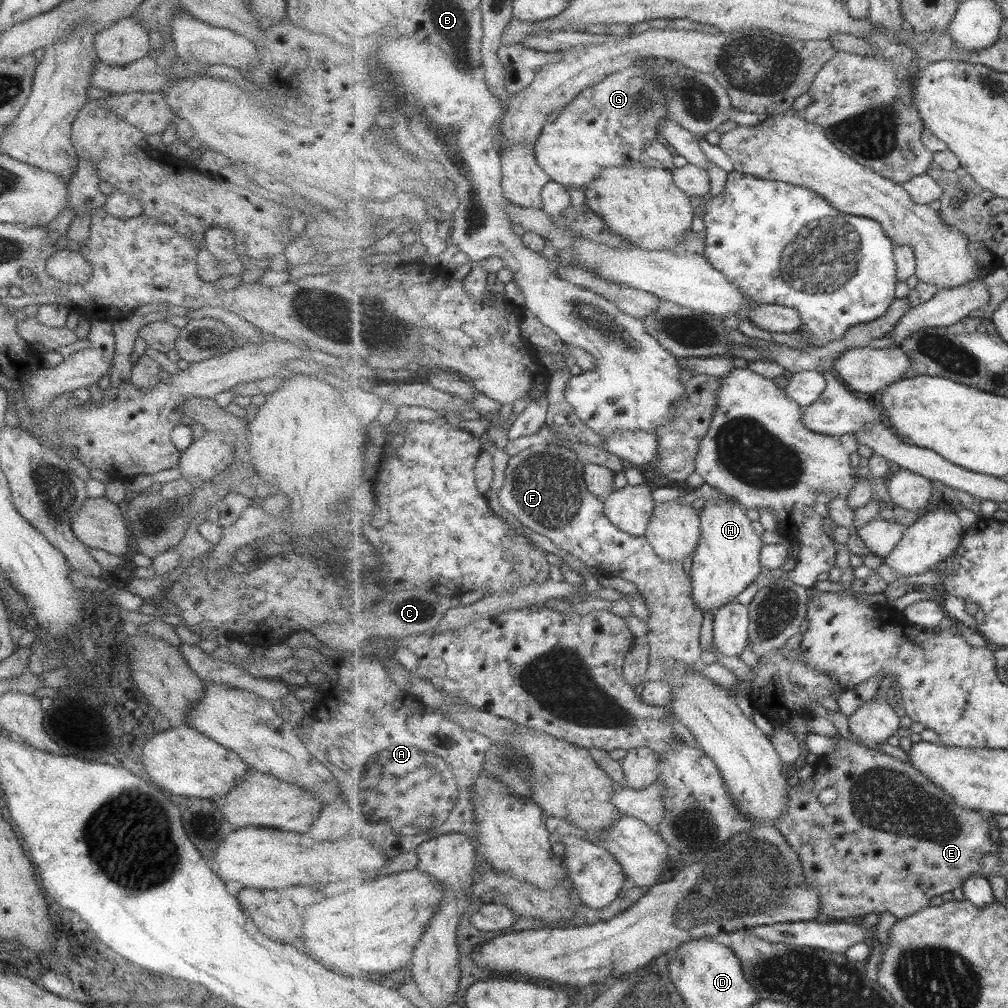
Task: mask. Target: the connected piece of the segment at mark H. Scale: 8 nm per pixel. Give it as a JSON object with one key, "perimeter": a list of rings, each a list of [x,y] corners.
{"perimeter":[[[732,497],[705,503],[700,512],[702,518],[702,541],[695,550],[693,565],[689,571],[692,578],[692,597],[695,604],[705,612],[716,612],[737,600],[738,596],[755,585],[763,572],[760,561],[764,548],[761,538],[747,516],[743,506]]]}

